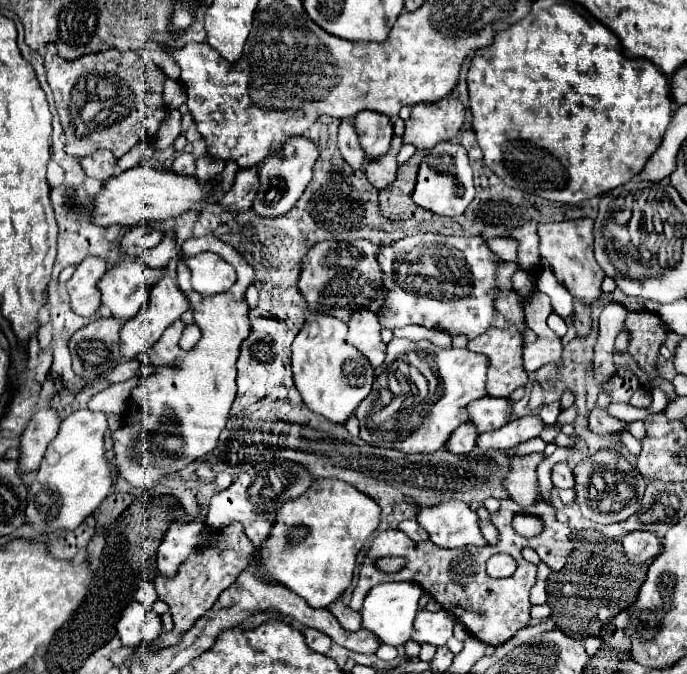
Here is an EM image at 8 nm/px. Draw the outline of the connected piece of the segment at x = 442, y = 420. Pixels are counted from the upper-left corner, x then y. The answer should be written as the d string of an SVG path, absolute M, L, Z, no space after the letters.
M421 342L421 344L431 346L427 354L435 356L437 376L441 378L441 384L443 384L443 396L435 404L427 406L429 408L427 412L433 416L429 416L429 420L419 420L419 426L369 426L369 414L373 412L373 408L357 410L355 414L357 414L359 424L361 424L361 440L365 444L383 446L383 448L397 448L405 454L437 452L439 448L445 446L445 442L449 440L449 434L459 424L467 422L467 404L485 396L485 378L487 378L487 366L489 366L489 360L485 354L477 354L477 352L471 352L467 348L441 350L441 348L433 346L431 342Z

